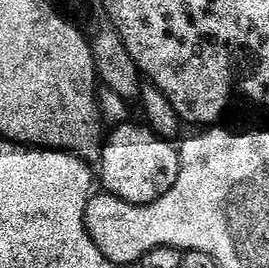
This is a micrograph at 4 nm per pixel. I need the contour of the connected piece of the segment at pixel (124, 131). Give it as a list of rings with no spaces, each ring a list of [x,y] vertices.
[[[125,122],[115,129],[116,132],[107,137],[106,143],[100,153],[98,161],[98,180],[104,183],[103,191],[109,196],[117,196],[131,204],[149,204],[162,194],[166,194],[178,182],[178,170],[180,169],[180,153],[177,145],[171,139],[157,136],[151,128]]]

